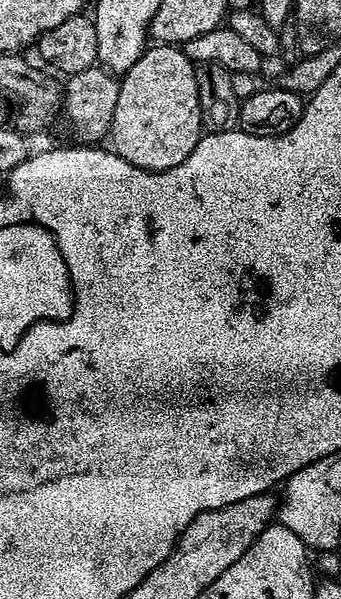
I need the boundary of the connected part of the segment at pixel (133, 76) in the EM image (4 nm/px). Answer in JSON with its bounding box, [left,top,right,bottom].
[110,44,202,172]

